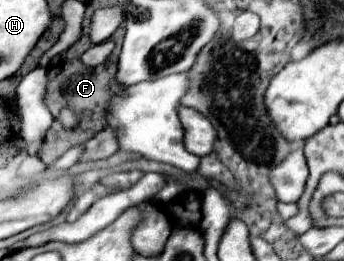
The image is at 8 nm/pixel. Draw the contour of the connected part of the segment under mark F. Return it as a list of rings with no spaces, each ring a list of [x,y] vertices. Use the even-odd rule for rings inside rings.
[[[124,22],[113,34],[113,40],[115,43],[119,43],[113,50],[113,57],[109,57],[103,65],[99,67],[85,67],[81,63],[81,55],[91,47],[91,41],[89,41],[89,35],[87,35],[87,27],[83,25],[83,33],[81,37],[61,55],[57,55],[49,67],[47,67],[47,93],[45,93],[45,105],[49,107],[49,111],[54,117],[55,123],[53,127],[47,131],[47,139],[43,141],[43,149],[39,153],[39,159],[45,163],[45,165],[51,165],[55,163],[67,149],[75,147],[75,145],[81,145],[85,143],[89,137],[93,137],[95,133],[99,133],[103,129],[103,121],[105,121],[105,105],[111,97],[115,97],[121,87],[113,81],[115,77],[115,71],[117,71],[117,58],[121,53],[122,41],[125,34]],[[61,109],[73,109],[73,113],[77,115],[79,119],[79,125],[77,129],[65,129],[61,123],[59,123],[59,113]]]

